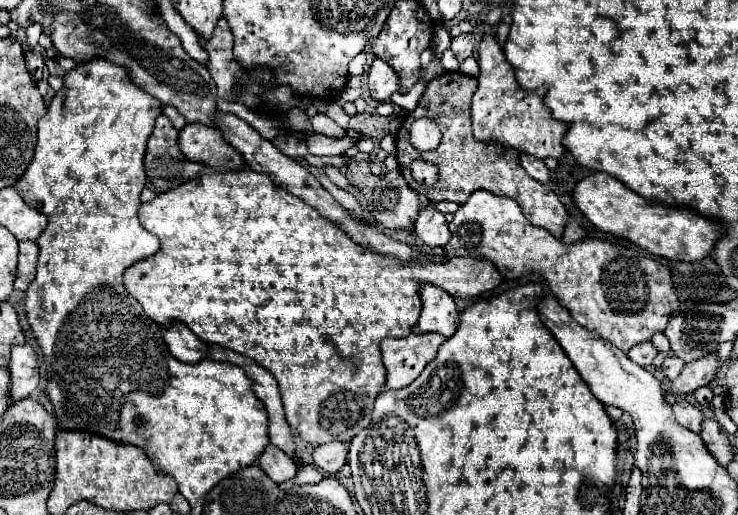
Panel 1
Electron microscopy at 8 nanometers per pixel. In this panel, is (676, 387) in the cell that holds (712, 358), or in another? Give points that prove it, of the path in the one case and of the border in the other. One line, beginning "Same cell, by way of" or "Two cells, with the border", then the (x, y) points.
Same cell, by way of (697, 377)

